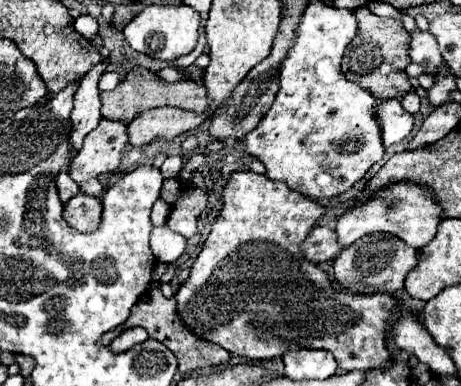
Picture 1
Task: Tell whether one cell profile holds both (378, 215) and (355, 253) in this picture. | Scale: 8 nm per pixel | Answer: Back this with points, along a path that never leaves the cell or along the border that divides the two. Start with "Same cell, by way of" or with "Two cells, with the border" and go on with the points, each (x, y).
Two cells, with the border (343, 247), (350, 246), (357, 239), (363, 238), (368, 234), (388, 233), (397, 236), (401, 241), (404, 241), (408, 246), (414, 247), (417, 251)

